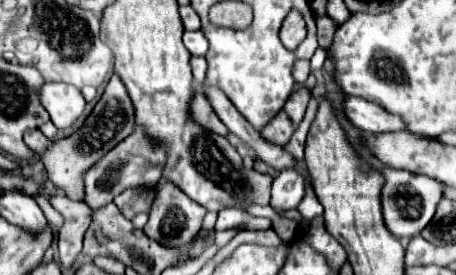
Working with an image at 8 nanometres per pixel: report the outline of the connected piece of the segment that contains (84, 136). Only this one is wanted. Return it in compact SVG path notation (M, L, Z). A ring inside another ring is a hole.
M112 75L104 95L96 103L96 107L90 113L90 117L86 119L84 127L80 127L72 137L66 137L66 139L60 139L56 143L50 143L38 129L32 129L32 131L24 133L24 141L26 141L26 145L30 149L34 149L34 151L38 151L42 155L42 159L46 163L46 169L48 169L48 179L54 185L64 185L64 191L66 191L66 195L70 199L82 199L84 197L84 185L82 185L84 171L92 163L96 163L96 159L100 159L112 147L116 147L122 139L126 139L132 131L134 131L132 101L130 101L128 91L126 91L124 83L120 81L120 77Z

